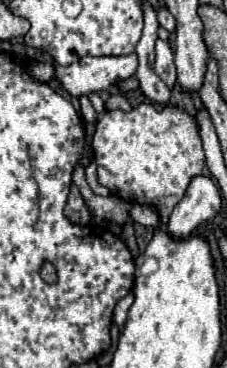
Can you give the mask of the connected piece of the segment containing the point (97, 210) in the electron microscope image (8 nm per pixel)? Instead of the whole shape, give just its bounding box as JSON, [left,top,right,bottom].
[72,165,130,225]

